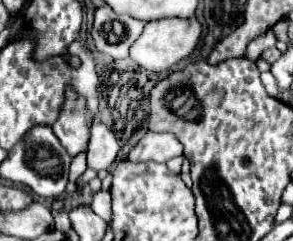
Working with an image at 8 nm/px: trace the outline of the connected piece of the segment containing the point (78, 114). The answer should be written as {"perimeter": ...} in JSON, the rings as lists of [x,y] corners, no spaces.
{"perimeter":[[[68,89],[64,107],[60,111],[58,121],[52,125],[52,131],[72,157],[78,155],[80,151],[84,151],[88,145],[90,123],[92,123],[88,119],[92,119],[92,117],[86,111],[84,99],[78,93],[74,93],[72,89]]]}

